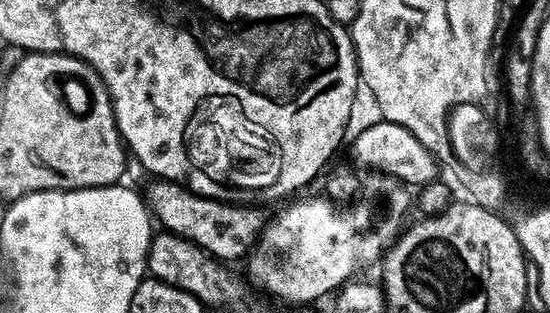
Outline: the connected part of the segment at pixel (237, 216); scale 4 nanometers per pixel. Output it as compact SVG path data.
M152 180L146 193L146 205L155 221L160 222L165 231L177 234L179 238L190 240L198 244L213 258L228 260L227 258L243 259L256 245L261 230L266 225L266 217L260 210L252 206L240 206L236 202L219 202L216 198L207 198L195 194L187 186L180 186L176 182Z

